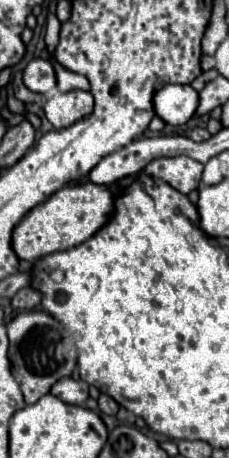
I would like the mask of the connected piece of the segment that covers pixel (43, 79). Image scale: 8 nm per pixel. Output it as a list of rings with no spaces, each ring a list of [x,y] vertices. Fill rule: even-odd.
[[[33,59],[23,69],[23,83],[27,89],[35,93],[47,93],[57,87],[57,77],[51,61],[47,59]]]

